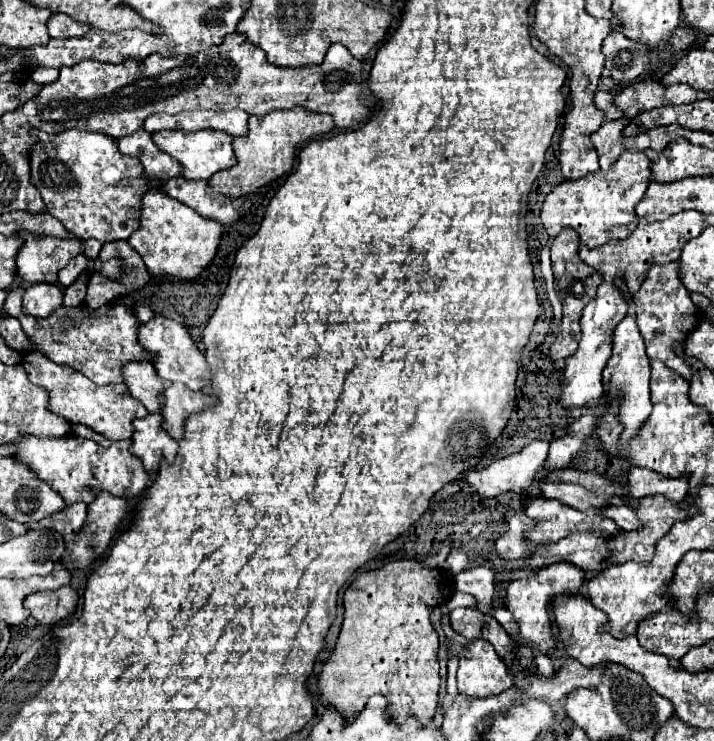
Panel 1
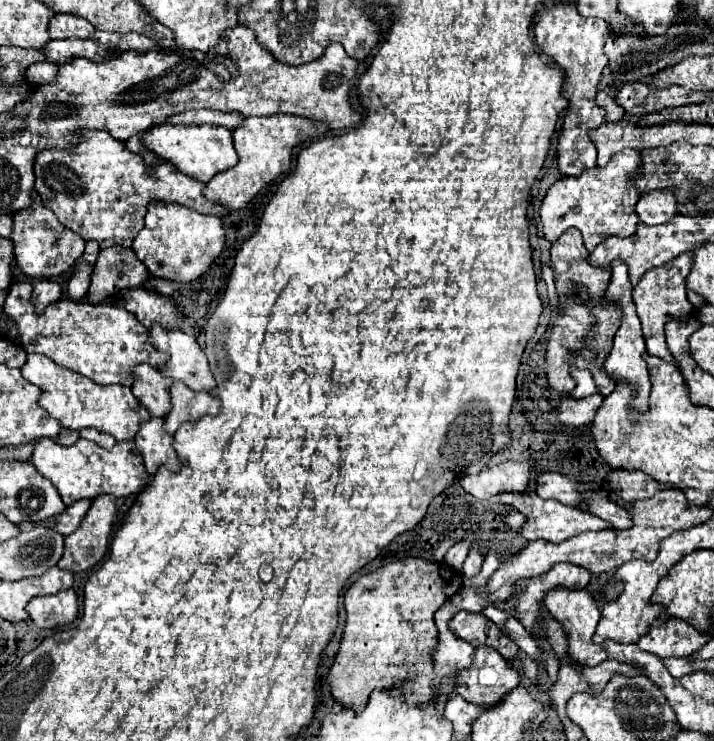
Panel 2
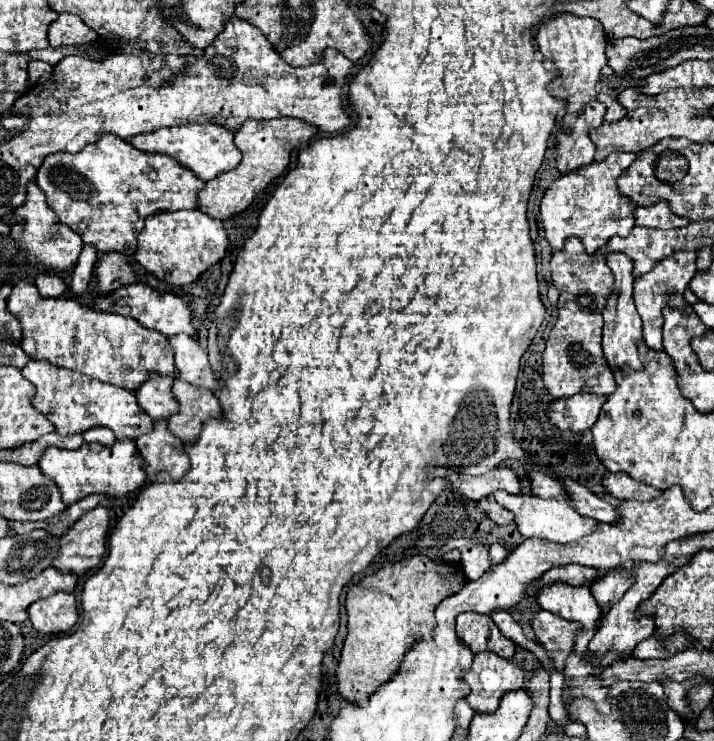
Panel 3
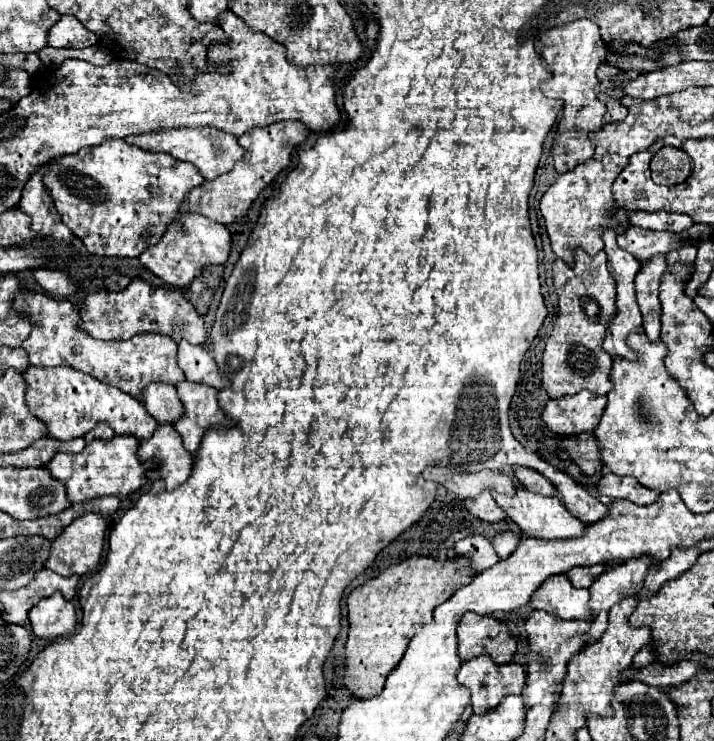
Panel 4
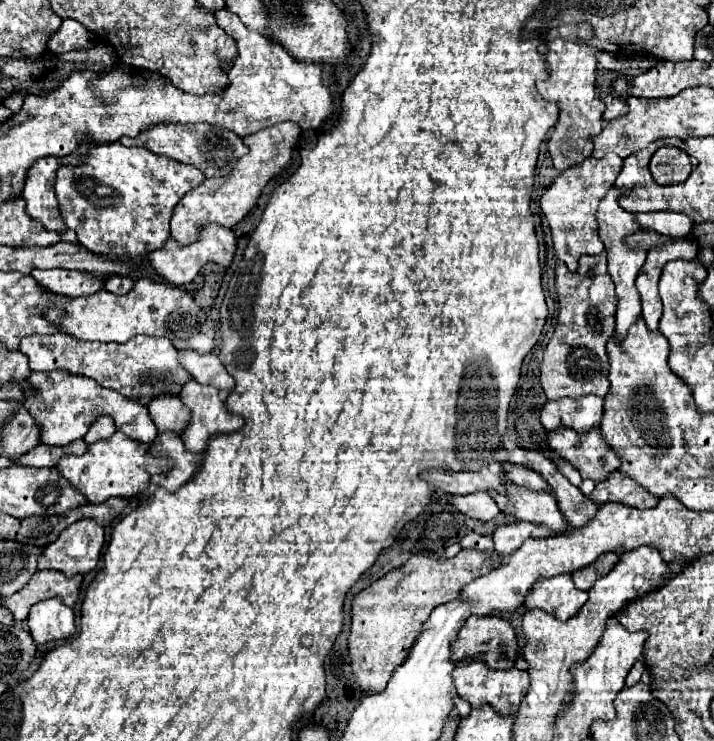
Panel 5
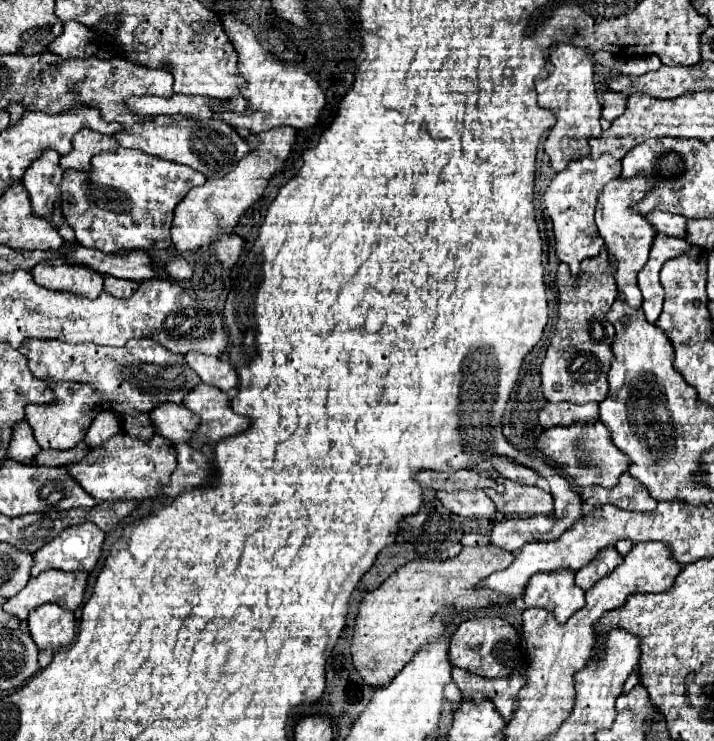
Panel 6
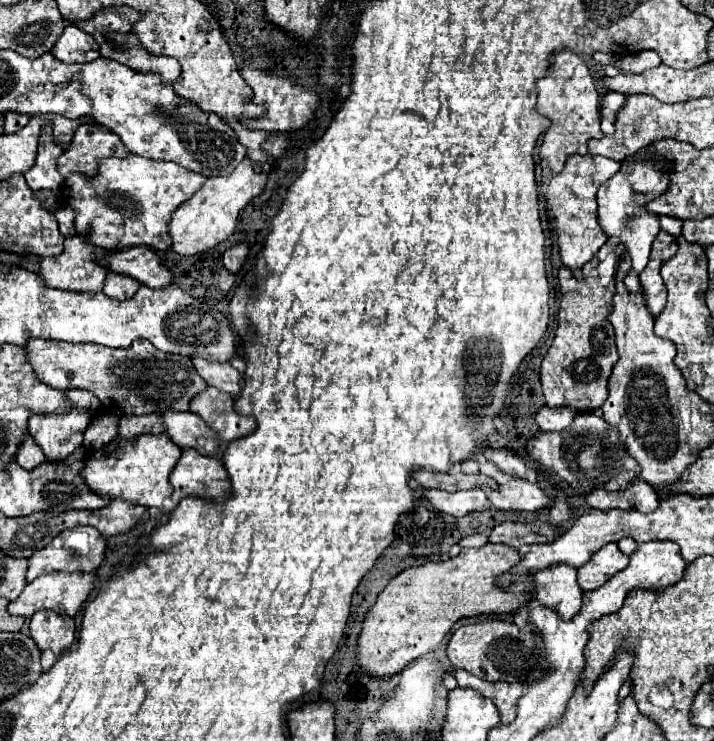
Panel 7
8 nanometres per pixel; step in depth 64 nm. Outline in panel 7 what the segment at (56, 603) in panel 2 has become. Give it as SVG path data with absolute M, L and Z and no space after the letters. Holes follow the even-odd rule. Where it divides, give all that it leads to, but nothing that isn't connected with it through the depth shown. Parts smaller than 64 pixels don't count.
M40 610L30 618L30 636L40 650L52 650L62 654L76 638L76 626L70 616L62 616L54 610Z

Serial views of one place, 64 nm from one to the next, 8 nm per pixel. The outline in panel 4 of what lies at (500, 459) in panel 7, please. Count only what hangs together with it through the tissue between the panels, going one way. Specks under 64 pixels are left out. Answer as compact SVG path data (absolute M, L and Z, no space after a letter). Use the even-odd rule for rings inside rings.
M514 466L514 472L516 472L516 478L530 492L536 492L536 494L542 494L542 496L556 496L558 494L556 486L548 478L544 478L540 472L536 472L532 468L524 468L524 466Z

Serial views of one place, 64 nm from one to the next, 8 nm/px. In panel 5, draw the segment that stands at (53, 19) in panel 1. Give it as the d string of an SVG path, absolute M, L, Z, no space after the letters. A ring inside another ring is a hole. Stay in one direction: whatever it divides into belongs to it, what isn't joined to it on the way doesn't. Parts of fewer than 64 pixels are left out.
M64 18L58 32L48 40L50 52L70 52L70 50L88 50L96 44L96 34L86 30L80 22Z

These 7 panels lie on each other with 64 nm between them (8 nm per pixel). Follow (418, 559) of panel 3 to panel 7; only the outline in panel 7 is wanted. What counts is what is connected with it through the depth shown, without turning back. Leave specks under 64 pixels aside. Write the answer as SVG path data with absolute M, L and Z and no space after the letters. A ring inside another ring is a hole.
M486 544L482 548L462 548L462 552L448 562L426 562L402 570L386 584L366 612L356 648L358 666L374 678L394 676L418 656L434 652L456 620L476 614L506 614L526 606L526 592L532 590L530 576L524 584L516 584L512 592L504 592L492 584L492 580L512 568L516 560L520 560L518 550L504 544Z

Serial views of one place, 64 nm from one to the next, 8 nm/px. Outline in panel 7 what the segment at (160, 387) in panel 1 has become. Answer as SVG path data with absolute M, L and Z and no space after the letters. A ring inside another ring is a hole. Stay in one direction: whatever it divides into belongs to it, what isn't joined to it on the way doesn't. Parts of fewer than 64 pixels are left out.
M164 410L164 412L160 412L160 420L164 422L164 428L166 428L164 432L180 448L186 448L186 446L196 448L198 446L196 442L198 442L200 436L216 438L216 434L194 412L172 412L172 410Z

